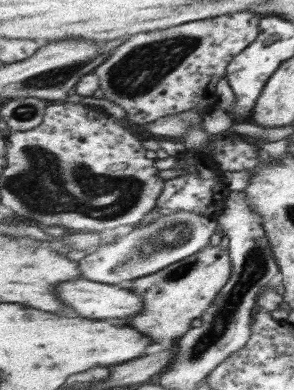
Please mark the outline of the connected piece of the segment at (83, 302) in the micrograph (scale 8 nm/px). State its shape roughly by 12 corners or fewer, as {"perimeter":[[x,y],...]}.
{"perimeter":[[82,278],[61,284],[61,301],[81,318],[131,318],[140,294]]}

